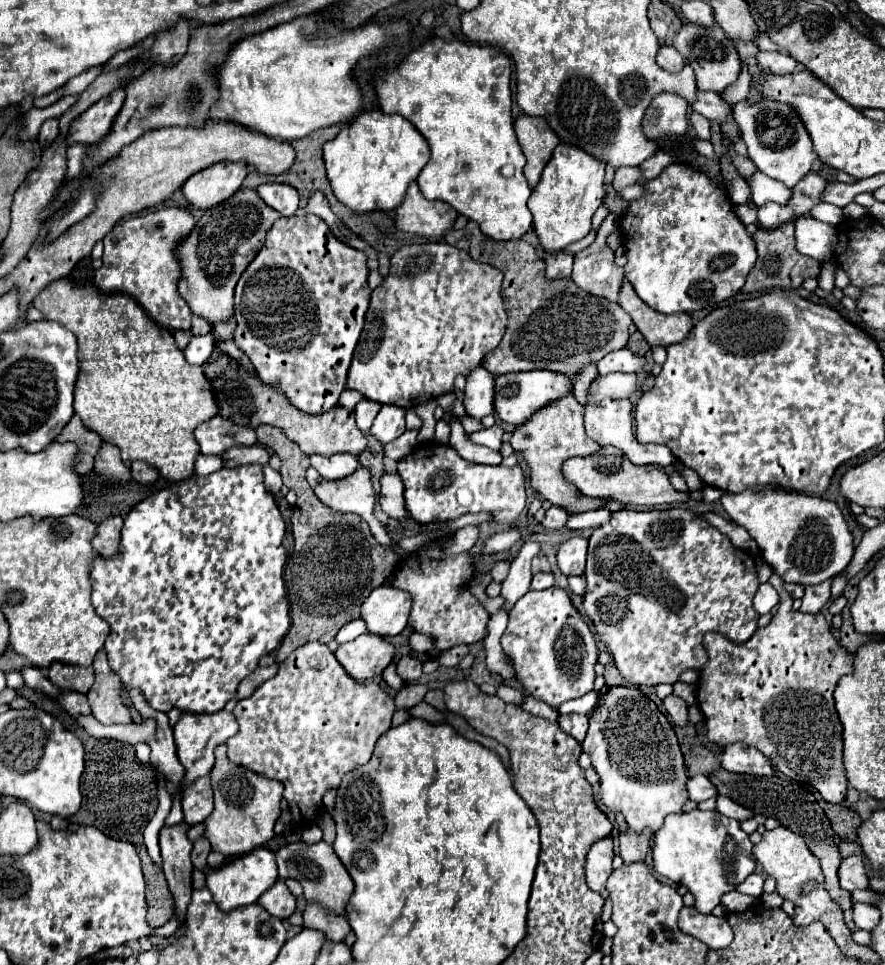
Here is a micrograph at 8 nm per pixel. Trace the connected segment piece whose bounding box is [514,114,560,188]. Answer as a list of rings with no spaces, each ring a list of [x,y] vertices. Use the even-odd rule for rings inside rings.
[[[520,114],[514,124],[514,130],[516,130],[518,142],[528,158],[524,176],[528,180],[530,188],[534,188],[542,176],[544,166],[552,158],[554,148],[560,144],[560,138],[552,132],[548,122],[540,116]]]

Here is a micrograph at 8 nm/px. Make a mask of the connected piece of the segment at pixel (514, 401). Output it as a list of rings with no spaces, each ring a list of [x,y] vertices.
[[[534,370],[534,372],[512,372],[512,374],[500,374],[494,376],[494,410],[502,422],[508,424],[524,424],[540,406],[546,406],[548,402],[554,402],[556,398],[572,392],[572,380],[562,374],[552,374],[546,370]]]

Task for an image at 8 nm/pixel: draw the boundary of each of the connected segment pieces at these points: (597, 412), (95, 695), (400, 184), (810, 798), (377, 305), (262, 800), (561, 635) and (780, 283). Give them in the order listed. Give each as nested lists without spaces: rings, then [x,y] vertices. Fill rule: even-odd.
[[[604,398],[600,404],[596,406],[584,406],[584,426],[586,426],[586,434],[596,440],[600,446],[616,446],[620,448],[628,460],[632,460],[634,464],[652,464],[652,466],[660,466],[666,468],[668,464],[676,462],[676,458],[670,454],[670,450],[666,446],[660,444],[640,444],[632,432],[632,404],[626,398]]]
[[[100,650],[94,658],[96,682],[88,690],[88,702],[92,708],[92,716],[96,716],[102,724],[130,724],[130,710],[122,702],[122,682],[112,674],[106,652]]]
[[[380,110],[360,112],[350,124],[340,128],[334,140],[322,146],[322,152],[336,198],[356,214],[394,210],[404,200],[408,184],[418,178],[430,154],[428,142],[406,118]]]
[[[724,768],[708,774],[710,782],[714,784],[716,792],[720,796],[728,796],[732,798],[734,802],[746,806],[748,810],[752,810],[754,814],[762,814],[766,818],[776,818],[784,828],[790,828],[794,832],[798,832],[806,842],[808,842],[808,848],[820,858],[820,864],[822,864],[822,872],[826,876],[826,890],[828,894],[832,896],[832,900],[842,908],[844,912],[844,920],[848,924],[850,930],[856,930],[854,922],[852,922],[852,898],[850,898],[850,892],[842,890],[840,884],[838,884],[838,866],[840,866],[840,852],[838,852],[838,846],[836,846],[836,840],[834,840],[834,830],[830,826],[830,820],[826,818],[824,810],[820,808],[820,804],[816,802],[816,796],[814,792],[802,784],[802,782],[796,782],[796,780],[790,780],[790,778],[780,778],[780,776],[746,776],[746,774],[732,774]]]
[[[446,242],[400,248],[392,256],[388,278],[382,286],[372,290],[366,324],[348,370],[348,388],[358,390],[368,400],[394,404],[406,410],[452,392],[454,378],[480,366],[486,354],[492,352],[504,336],[508,318],[502,304],[500,286],[502,274],[498,268],[480,264],[472,260],[468,252]]]
[[[226,744],[216,746],[216,764],[210,772],[212,790],[214,790],[214,812],[208,816],[206,838],[212,844],[212,850],[222,852],[224,856],[242,856],[264,842],[268,842],[274,832],[274,824],[280,816],[280,802],[284,784],[274,778],[266,778],[248,768],[242,768],[228,760]],[[244,774],[244,788],[242,788]]]
[[[560,586],[528,592],[514,604],[508,628],[502,634],[502,648],[512,660],[516,678],[526,692],[552,708],[584,696],[594,688],[594,664],[598,662],[594,634],[582,614],[574,608],[568,592]]]
[[[784,222],[774,230],[758,228],[758,232],[754,234],[754,242],[758,248],[758,260],[756,260],[752,272],[748,274],[742,292],[750,294],[750,292],[766,292],[766,290],[774,290],[774,288],[796,290],[806,278],[818,278],[820,262],[796,252],[792,234],[794,234],[794,222]]]

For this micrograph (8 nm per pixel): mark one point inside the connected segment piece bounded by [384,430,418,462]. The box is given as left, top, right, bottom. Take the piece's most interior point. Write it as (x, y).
(403, 445)

